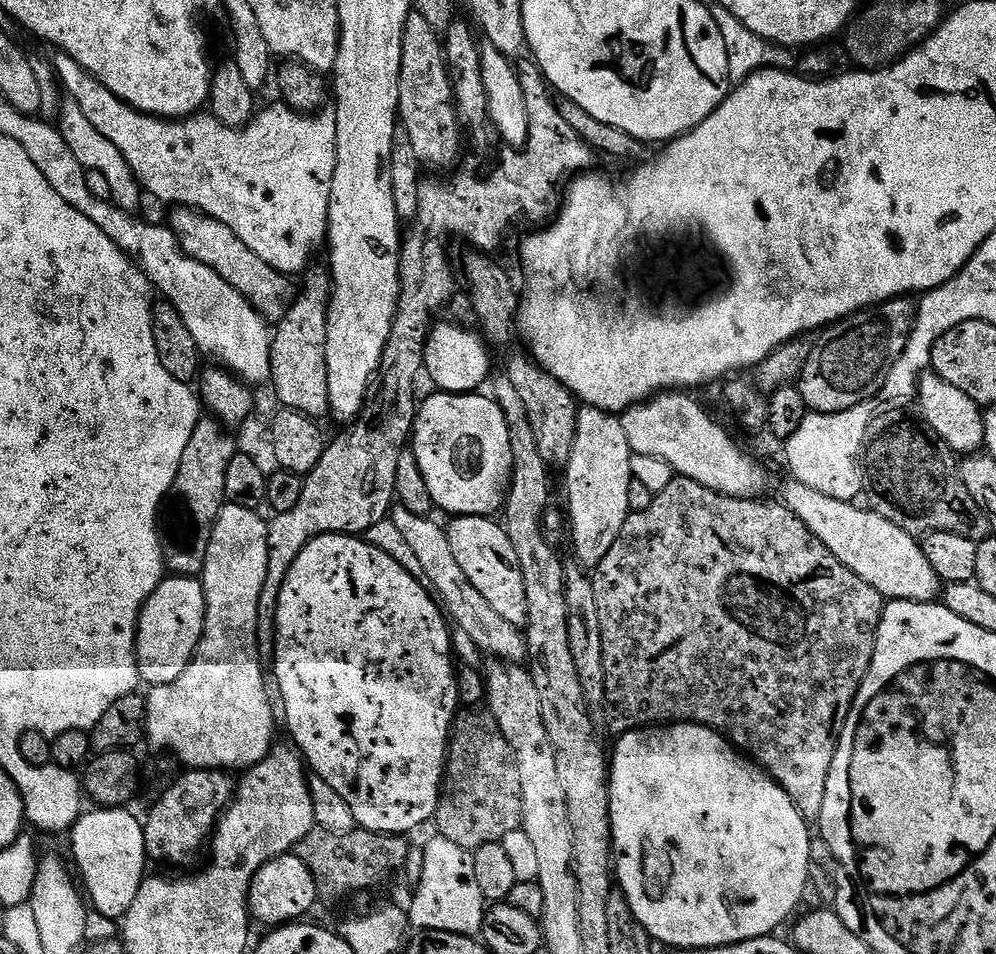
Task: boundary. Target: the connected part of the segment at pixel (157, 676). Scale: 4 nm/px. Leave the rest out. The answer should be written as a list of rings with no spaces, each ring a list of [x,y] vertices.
[[[169,575],[140,607],[136,623],[136,665],[145,685],[169,684],[190,666],[204,633],[206,594],[203,583],[194,576]]]

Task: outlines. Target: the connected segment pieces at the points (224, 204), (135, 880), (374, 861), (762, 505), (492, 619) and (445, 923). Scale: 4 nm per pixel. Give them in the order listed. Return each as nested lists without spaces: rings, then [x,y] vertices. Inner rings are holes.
[[[57,51],[55,55],[56,72],[60,75],[61,82],[64,83],[65,88],[68,90],[68,98],[71,103],[82,106],[82,112],[86,114],[86,118],[90,118],[90,122],[94,125],[94,130],[99,130],[106,138],[110,138],[110,142],[114,142],[114,146],[118,146],[118,150],[122,150],[122,156],[126,158],[130,170],[136,176],[136,179],[140,181],[140,187],[147,195],[149,192],[150,195],[157,196],[162,203],[168,204],[167,206],[194,208],[196,211],[204,212],[210,218],[230,226],[230,230],[234,230],[234,234],[238,234],[238,238],[242,238],[242,242],[246,242],[246,246],[250,250],[254,250],[254,254],[258,254],[258,258],[262,258],[262,262],[274,266],[274,270],[285,274],[293,274],[292,272],[300,271],[300,273],[303,273],[309,267],[309,265],[307,266],[308,259],[311,258],[312,251],[316,248],[316,243],[319,240],[321,243],[328,234],[330,186],[332,185],[334,166],[336,165],[335,111],[321,110],[315,114],[305,114],[303,112],[295,112],[283,102],[276,102],[273,108],[261,107],[250,123],[242,129],[226,126],[222,122],[218,122],[218,118],[214,118],[211,114],[197,114],[195,116],[185,116],[178,120],[165,120],[159,116],[150,116],[147,112],[139,112],[137,108],[131,108],[122,98],[112,94],[102,82],[98,82],[96,76],[92,76],[78,62],[74,62],[74,58],[70,58],[67,52]]]
[[[97,807],[92,811],[96,812],[85,811],[70,829],[72,856],[76,859],[76,868],[80,871],[81,878],[84,879],[82,888],[91,907],[96,907],[106,919],[120,922],[130,906],[134,906],[134,898],[146,879],[144,867],[149,867],[150,864],[146,854],[144,826],[141,817],[128,812],[132,810],[127,807]]]
[[[313,827],[306,838],[297,842],[294,855],[306,862],[306,870],[314,874],[316,890],[321,901],[336,904],[355,892],[368,892],[384,884],[396,871],[405,867],[409,837],[394,832],[366,832],[357,830],[334,834],[325,828]]]
[[[677,475],[666,490],[655,493],[646,510],[629,513],[617,541],[595,567],[591,577],[598,622],[602,626],[602,658],[606,670],[604,704],[612,715],[608,720],[609,730],[623,734],[665,722],[704,724],[725,736],[733,748],[755,760],[778,782],[778,786],[782,786],[782,790],[786,790],[786,794],[790,794],[805,820],[819,821],[822,802],[826,802],[826,778],[830,778],[830,766],[844,723],[874,658],[876,631],[880,629],[886,597],[878,594],[870,582],[862,582],[854,570],[842,566],[842,562],[838,562],[838,558],[834,558],[834,554],[810,534],[808,527],[787,504],[771,504],[768,498],[739,500],[737,496],[723,496],[681,475]]]
[[[401,506],[393,507],[390,519],[406,537],[406,543],[414,549],[414,555],[418,557],[418,562],[426,573],[426,581],[431,591],[438,597],[439,603],[454,621],[455,627],[466,630],[466,634],[474,638],[481,652],[489,657],[509,662],[523,661],[528,654],[525,633],[517,625],[506,622],[506,618],[501,618],[490,606],[490,602],[486,602],[486,598],[482,598],[482,594],[478,594],[478,590],[470,586],[470,578],[466,578],[466,573],[458,567],[458,562],[450,551],[447,531],[441,525],[439,528],[432,516],[412,514]]]
[[[436,834],[429,844],[423,845],[424,857],[422,857],[421,880],[414,884],[416,893],[412,896],[412,905],[407,905],[406,911],[411,927],[416,930],[429,932],[430,930],[450,930],[450,934],[462,934],[463,936],[476,936],[484,927],[484,913],[486,901],[482,898],[482,889],[474,875],[474,858],[472,852],[450,842],[449,839]]]

